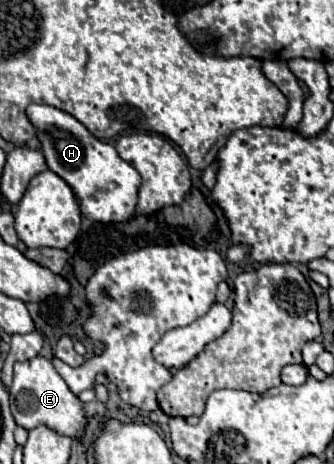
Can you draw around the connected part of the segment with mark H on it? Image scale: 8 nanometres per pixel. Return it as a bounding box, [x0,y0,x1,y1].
[28,104,138,222]

